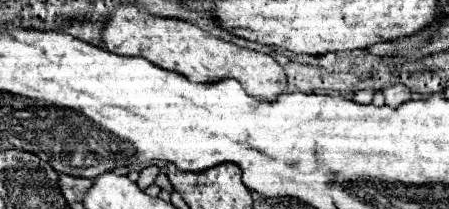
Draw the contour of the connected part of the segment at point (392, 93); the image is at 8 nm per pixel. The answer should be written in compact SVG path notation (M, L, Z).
M399 83L399 85L383 87L381 93L385 95L385 103L387 103L389 107L397 107L397 105L401 105L401 103L413 99L413 93L411 93L405 85L401 85L401 83Z

